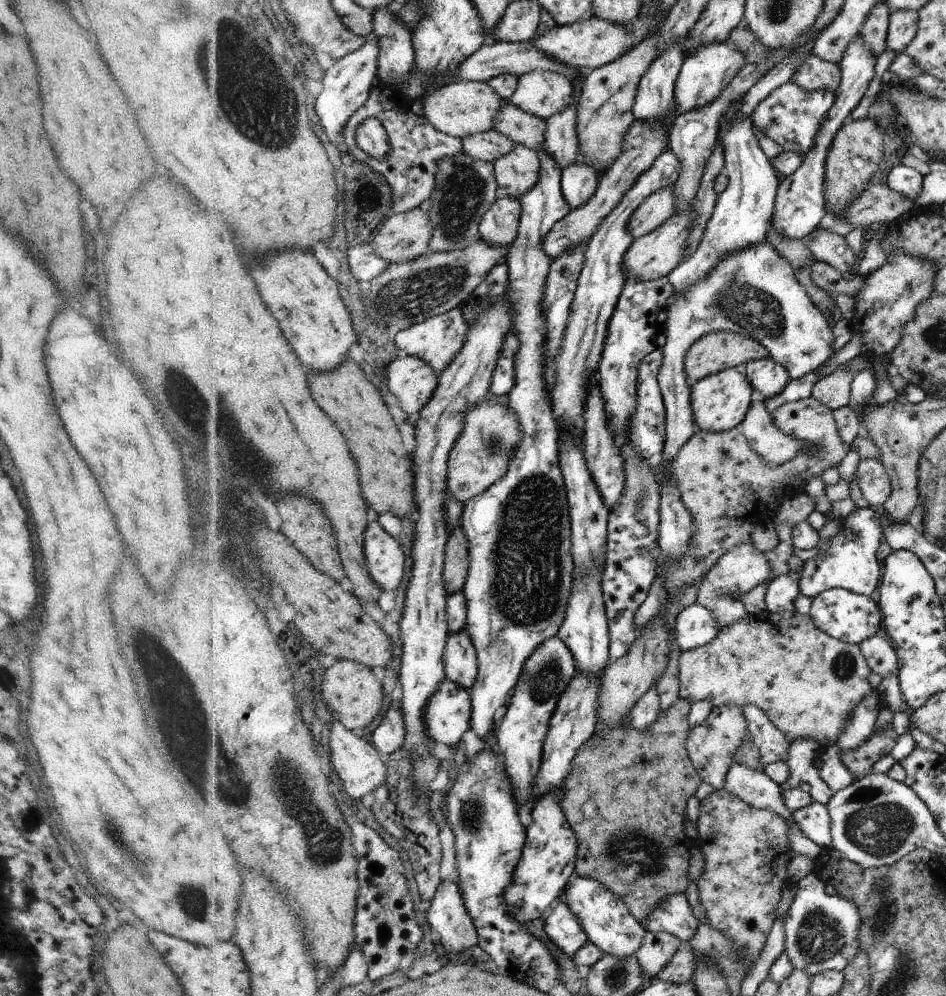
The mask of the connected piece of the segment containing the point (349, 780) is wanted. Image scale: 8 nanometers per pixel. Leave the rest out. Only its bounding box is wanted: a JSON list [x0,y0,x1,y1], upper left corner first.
[331,718,391,802]

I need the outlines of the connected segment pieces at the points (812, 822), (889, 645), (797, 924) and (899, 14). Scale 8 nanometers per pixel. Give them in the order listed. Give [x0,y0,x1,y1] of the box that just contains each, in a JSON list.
[[793,800,833,849],[860,633,898,678],[784,872,863,974],[886,10,919,51]]

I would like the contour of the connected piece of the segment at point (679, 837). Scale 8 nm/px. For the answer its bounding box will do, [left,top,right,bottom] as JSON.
[561,698,702,924]

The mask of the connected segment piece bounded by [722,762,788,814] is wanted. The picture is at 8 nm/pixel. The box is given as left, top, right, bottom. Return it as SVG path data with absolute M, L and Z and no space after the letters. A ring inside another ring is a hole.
M733 762L726 774L722 789L755 806L756 810L771 810L778 814L788 814L780 785L772 781L765 772L752 770L752 768Z

